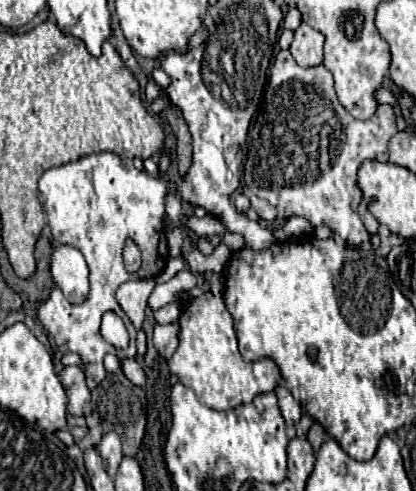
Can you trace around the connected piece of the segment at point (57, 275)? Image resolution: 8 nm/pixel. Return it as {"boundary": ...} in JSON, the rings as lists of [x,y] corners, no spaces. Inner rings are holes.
{"boundary":[[[60,245],[52,253],[52,279],[70,303],[82,303],[89,294],[89,269],[78,247]]]}

